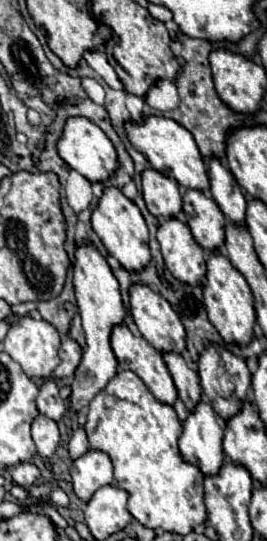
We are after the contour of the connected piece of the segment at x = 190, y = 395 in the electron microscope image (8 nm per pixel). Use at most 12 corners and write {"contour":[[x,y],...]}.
{"contour":[[162,353],[186,409],[200,399],[198,373],[180,353]]}

